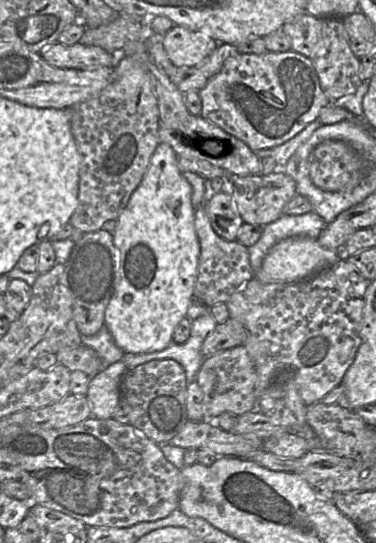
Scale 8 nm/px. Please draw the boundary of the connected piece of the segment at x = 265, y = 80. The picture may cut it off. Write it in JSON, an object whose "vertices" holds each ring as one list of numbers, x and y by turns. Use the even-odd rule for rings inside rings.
{"vertices":[[295,51,287,52,265,52,263,54,251,54,251,53,237,53,234,56,228,57,218,73,216,73,207,84,199,91,200,98,202,100,202,110,200,115,220,127,225,132,243,141,253,152,262,149,268,149,281,145,298,133,300,133,308,124,319,118,319,114,322,108,332,103,328,97,324,94,321,84,315,70,312,59,306,57]]}

